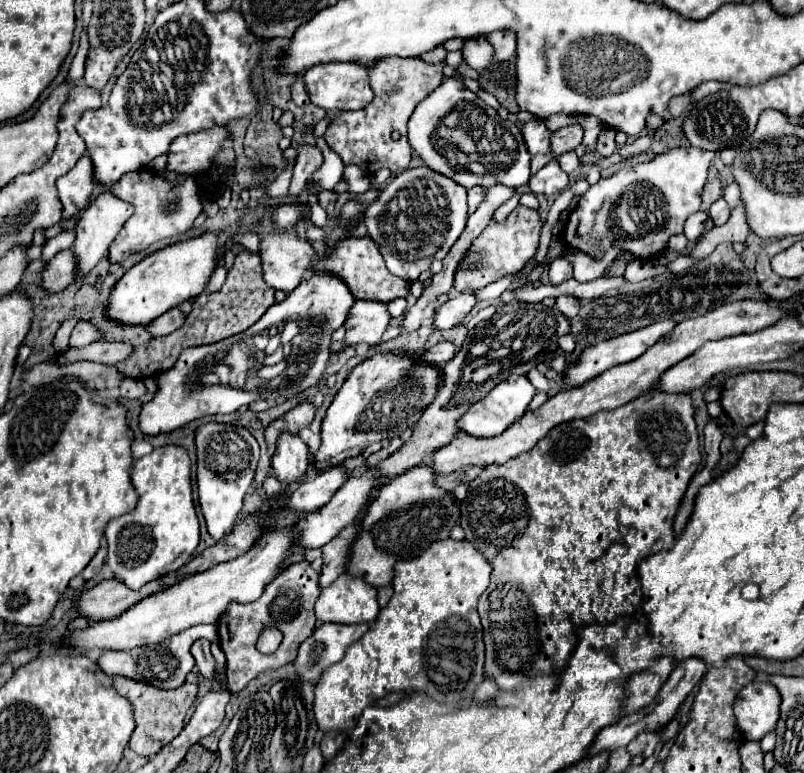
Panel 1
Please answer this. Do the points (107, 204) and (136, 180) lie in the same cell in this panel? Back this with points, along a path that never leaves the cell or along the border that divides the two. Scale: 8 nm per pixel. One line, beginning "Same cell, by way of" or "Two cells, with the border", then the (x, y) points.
Two cells, with the border (106, 257), (111, 243), (123, 228), (123, 225), (129, 220), (129, 217), (134, 213), (134, 207), (131, 203), (115, 197), (110, 190)

